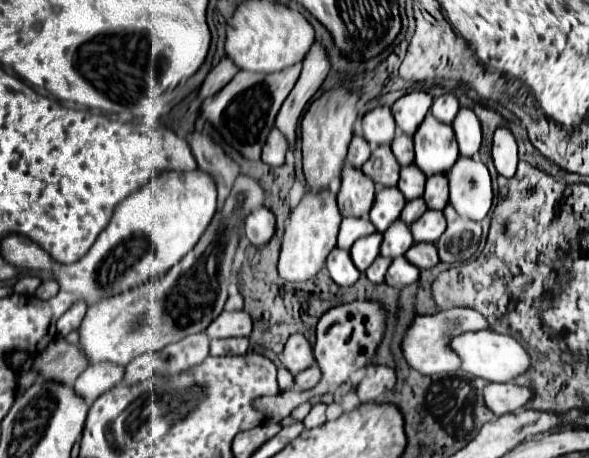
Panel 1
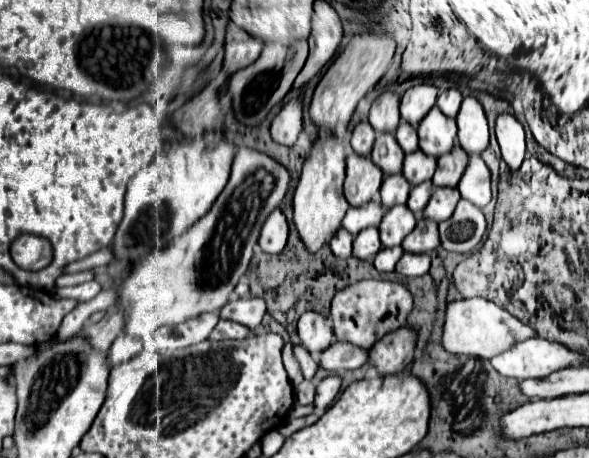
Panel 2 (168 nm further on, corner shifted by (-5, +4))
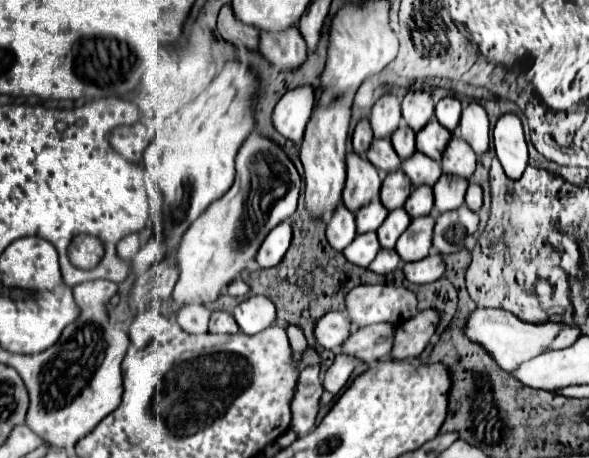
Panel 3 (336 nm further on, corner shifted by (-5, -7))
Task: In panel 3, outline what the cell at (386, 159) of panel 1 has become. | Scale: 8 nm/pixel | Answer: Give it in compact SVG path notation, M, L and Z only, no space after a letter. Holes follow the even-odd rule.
M374 138L374 144L370 146L368 152L368 160L382 172L382 174L390 174L396 172L400 168L400 158L396 154L396 150L392 148L390 138Z

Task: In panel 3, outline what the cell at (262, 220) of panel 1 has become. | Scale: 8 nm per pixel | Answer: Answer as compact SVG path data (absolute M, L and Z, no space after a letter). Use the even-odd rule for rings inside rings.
M282 222L278 224L264 240L262 248L258 250L258 256L256 256L256 262L260 268L272 268L272 266L278 266L282 256L288 252L290 248L290 240L292 240L292 228L290 228L290 222Z

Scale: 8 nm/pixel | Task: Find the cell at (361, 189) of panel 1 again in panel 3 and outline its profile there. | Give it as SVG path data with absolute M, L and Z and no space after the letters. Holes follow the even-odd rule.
M348 154L346 158L348 178L342 194L342 202L350 212L358 212L362 206L370 204L382 186L378 170L368 162L358 158L356 154Z

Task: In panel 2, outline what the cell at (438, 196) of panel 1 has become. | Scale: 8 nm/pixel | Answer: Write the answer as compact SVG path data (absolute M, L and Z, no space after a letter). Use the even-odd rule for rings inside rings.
M454 149L454 153L448 153L448 155L442 155L438 157L438 169L432 177L432 183L436 187L456 187L462 173L466 171L466 161L468 161L468 155L464 149Z

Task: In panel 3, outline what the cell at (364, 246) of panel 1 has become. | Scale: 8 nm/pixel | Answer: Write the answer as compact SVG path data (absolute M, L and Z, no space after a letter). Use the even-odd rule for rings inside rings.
M368 232L366 236L356 236L354 242L350 244L350 248L346 248L346 252L342 252L352 264L358 264L362 268L368 268L370 262L376 258L380 250L376 232Z

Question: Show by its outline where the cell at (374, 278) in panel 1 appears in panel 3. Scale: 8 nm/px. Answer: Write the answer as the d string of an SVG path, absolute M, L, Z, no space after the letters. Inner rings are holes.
M380 250L378 256L374 258L374 262L370 264L370 270L376 272L376 274L386 276L386 274L394 272L400 264L402 264L402 260L400 260L396 250Z

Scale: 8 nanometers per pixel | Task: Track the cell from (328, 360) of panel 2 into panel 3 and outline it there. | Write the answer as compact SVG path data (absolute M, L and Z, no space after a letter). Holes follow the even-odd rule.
M372 324L370 328L360 328L350 334L350 338L342 344L340 354L352 356L364 364L374 364L386 360L390 354L390 344L394 336L392 324Z

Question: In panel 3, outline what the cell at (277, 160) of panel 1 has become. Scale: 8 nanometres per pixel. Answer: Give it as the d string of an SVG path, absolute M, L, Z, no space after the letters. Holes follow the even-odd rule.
M298 86L288 90L274 108L272 124L280 136L290 142L300 142L314 108L314 90L310 86Z

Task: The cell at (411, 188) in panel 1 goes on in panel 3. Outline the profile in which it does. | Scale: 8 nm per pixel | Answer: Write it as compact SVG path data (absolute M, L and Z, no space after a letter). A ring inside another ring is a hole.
M414 152L414 156L410 156L410 160L404 160L402 172L410 178L414 188L416 186L434 186L438 182L438 178L442 176L440 164L430 160L422 152Z

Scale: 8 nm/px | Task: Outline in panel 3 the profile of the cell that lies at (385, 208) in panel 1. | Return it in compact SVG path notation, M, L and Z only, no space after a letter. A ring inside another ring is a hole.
M394 172L394 176L386 176L380 190L380 202L386 206L386 210L402 208L412 192L410 178L404 172Z

